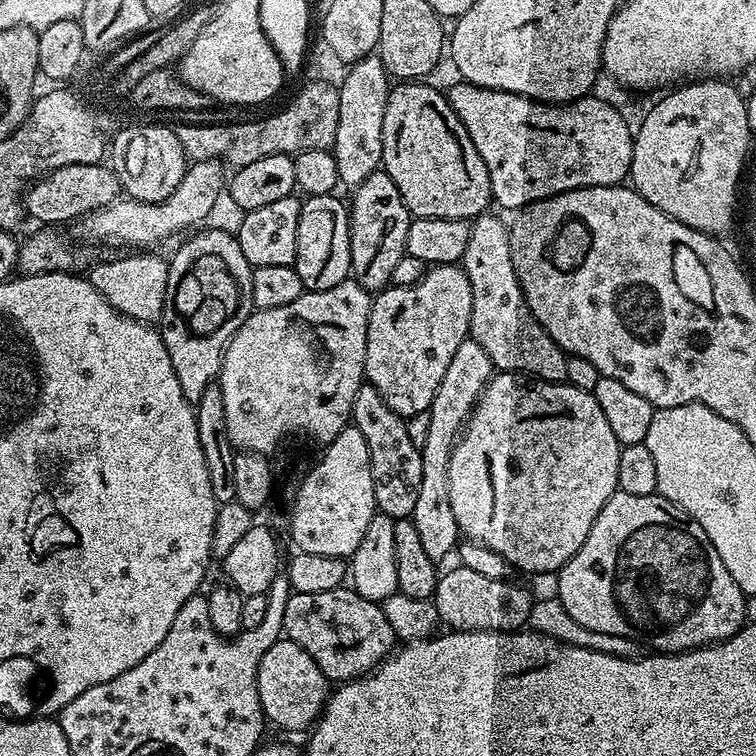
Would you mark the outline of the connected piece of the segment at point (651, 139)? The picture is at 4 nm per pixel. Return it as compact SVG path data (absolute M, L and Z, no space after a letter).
M700 78L677 87L664 96L644 116L632 142L631 187L646 202L670 218L699 232L721 234L732 224L732 211L738 208L738 185L749 155L748 105L745 97L724 78Z

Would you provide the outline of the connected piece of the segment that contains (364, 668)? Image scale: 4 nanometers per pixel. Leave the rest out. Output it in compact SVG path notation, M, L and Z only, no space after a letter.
M341 586L334 590L322 590L322 594L302 594L292 592L286 602L283 635L302 646L314 662L332 682L347 682L357 676L366 676L377 664L384 663L390 653L397 647L398 641L390 622L386 622L383 607L377 601L367 600L352 591L351 587Z

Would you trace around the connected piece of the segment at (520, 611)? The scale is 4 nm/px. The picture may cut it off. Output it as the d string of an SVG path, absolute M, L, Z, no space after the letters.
M455 566L436 582L434 603L441 621L458 632L511 632L528 623L534 596L511 579L486 578L474 570Z

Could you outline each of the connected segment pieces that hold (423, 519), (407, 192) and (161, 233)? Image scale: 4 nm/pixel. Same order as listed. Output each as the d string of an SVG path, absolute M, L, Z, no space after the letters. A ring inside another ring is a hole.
M471 338L458 346L454 358L450 358L450 366L446 366L446 374L434 394L432 407L427 414L430 418L430 430L426 430L426 442L420 447L422 454L422 487L418 490L418 503L415 504L410 519L414 522L414 530L418 530L418 538L426 554L437 562L448 551L457 547L462 533L458 522L454 522L454 510L450 510L450 496L448 494L448 463L452 447L468 419L472 414L472 407L480 397L480 392L488 381L492 379L494 369L490 362L490 354L478 346Z
M400 82L389 91L382 122L382 154L383 171L394 178L394 186L398 186L398 194L402 194L402 202L413 217L471 221L487 213L488 204L493 203L490 174L486 174L482 154L474 150L474 142L470 142L470 134L466 134L466 126L454 114L447 95L431 88L428 82Z
M198 160L187 165L178 190L170 194L164 202L138 202L131 198L118 198L114 203L93 212L87 212L78 221L80 236L88 244L105 244L108 248L120 250L148 250L151 244L166 240L175 232L186 228L195 229L203 225L208 215L216 208L220 192L226 188L225 165L218 160ZM201 223L201 224L200 224ZM195 224L200 224L196 225Z

